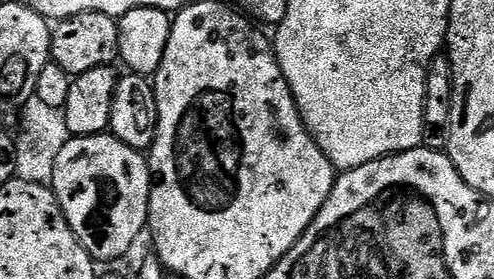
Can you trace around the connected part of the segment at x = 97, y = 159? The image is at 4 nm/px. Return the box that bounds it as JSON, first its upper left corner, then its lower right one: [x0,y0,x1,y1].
[51,131,150,262]

